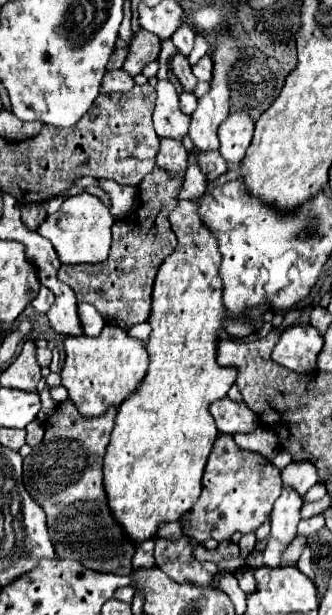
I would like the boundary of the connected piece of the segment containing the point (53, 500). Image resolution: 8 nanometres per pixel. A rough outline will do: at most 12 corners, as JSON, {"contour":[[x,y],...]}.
{"contour":[[71,401],[23,463],[57,557],[131,575],[103,491],[117,411]]}

